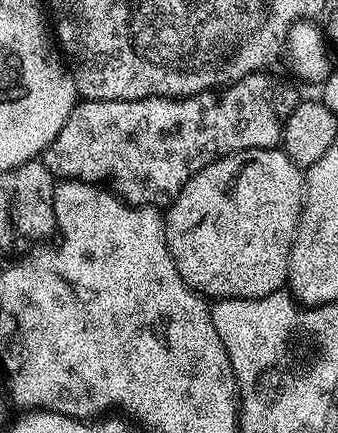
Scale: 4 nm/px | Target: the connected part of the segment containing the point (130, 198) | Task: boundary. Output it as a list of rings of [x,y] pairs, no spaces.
[[[257,72],[241,78],[239,82],[231,83],[219,92],[207,92],[190,95],[187,98],[139,98],[138,100],[98,100],[90,102],[87,100],[77,101],[76,106],[70,112],[66,124],[62,124],[62,132],[54,136],[54,140],[44,149],[42,161],[47,170],[60,180],[75,180],[77,182],[91,182],[99,184],[112,191],[117,198],[133,206],[155,206],[164,208],[171,203],[172,199],[179,194],[181,188],[193,178],[199,170],[206,168],[210,163],[215,162],[223,154],[236,154],[239,150],[271,150],[279,147],[282,142],[284,125],[290,116],[290,112],[296,107],[298,95],[291,86],[291,81],[283,82],[280,78],[268,74],[272,72]]]

